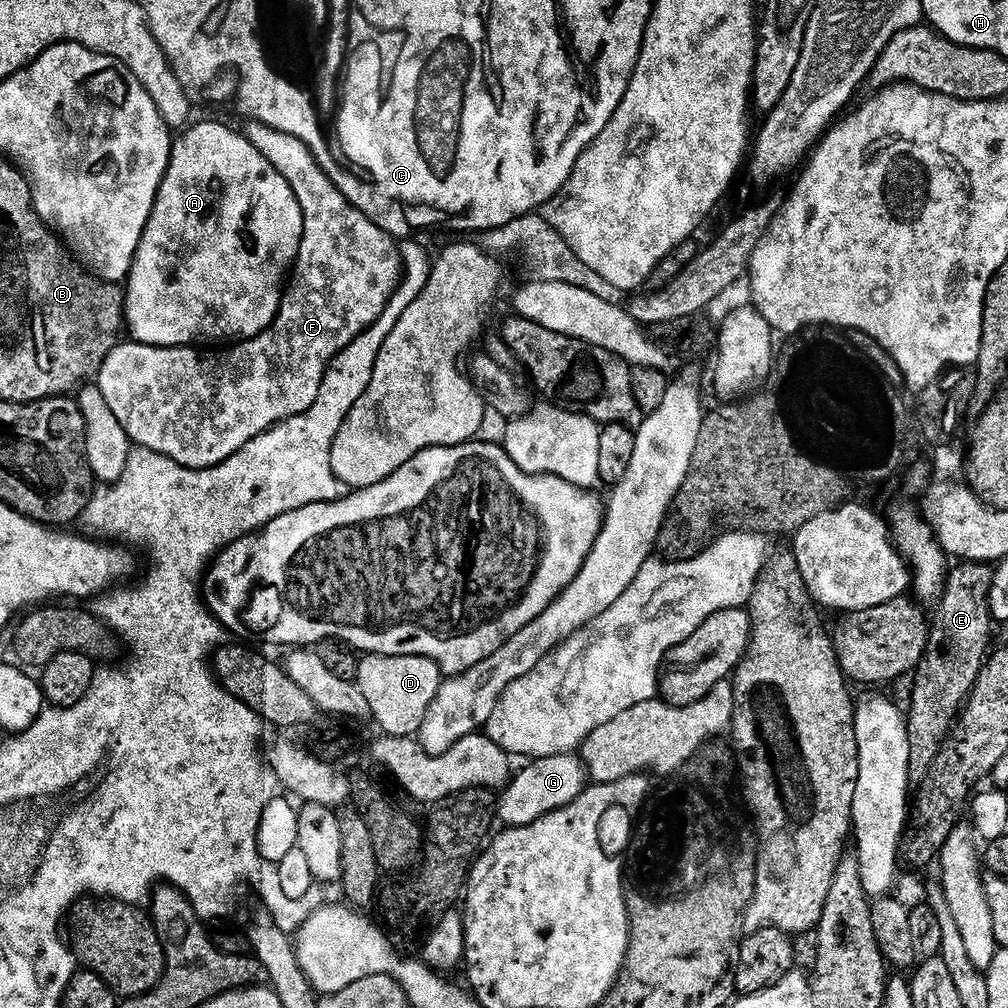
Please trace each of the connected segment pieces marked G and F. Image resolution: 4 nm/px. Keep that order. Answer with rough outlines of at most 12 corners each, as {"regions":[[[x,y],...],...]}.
{"regions":[[[572,754],[532,760],[499,795],[497,819],[517,828],[584,789]],[[252,122],[304,233],[275,322],[229,352],[120,342],[131,443],[212,468],[318,398],[383,314],[397,241]]]}

